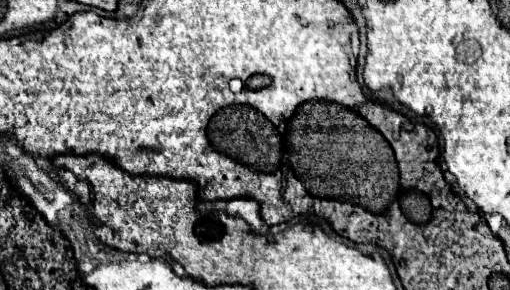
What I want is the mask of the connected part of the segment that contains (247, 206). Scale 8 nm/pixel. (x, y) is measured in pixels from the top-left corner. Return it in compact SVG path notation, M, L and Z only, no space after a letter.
M232 199L232 201L228 201L228 205L226 205L226 213L228 215L238 215L238 217L242 217L248 225L250 225L250 229L252 229L252 233L260 233L260 235L266 235L270 229L264 225L264 221L260 219L260 207L258 207L258 203L254 201L254 199Z

